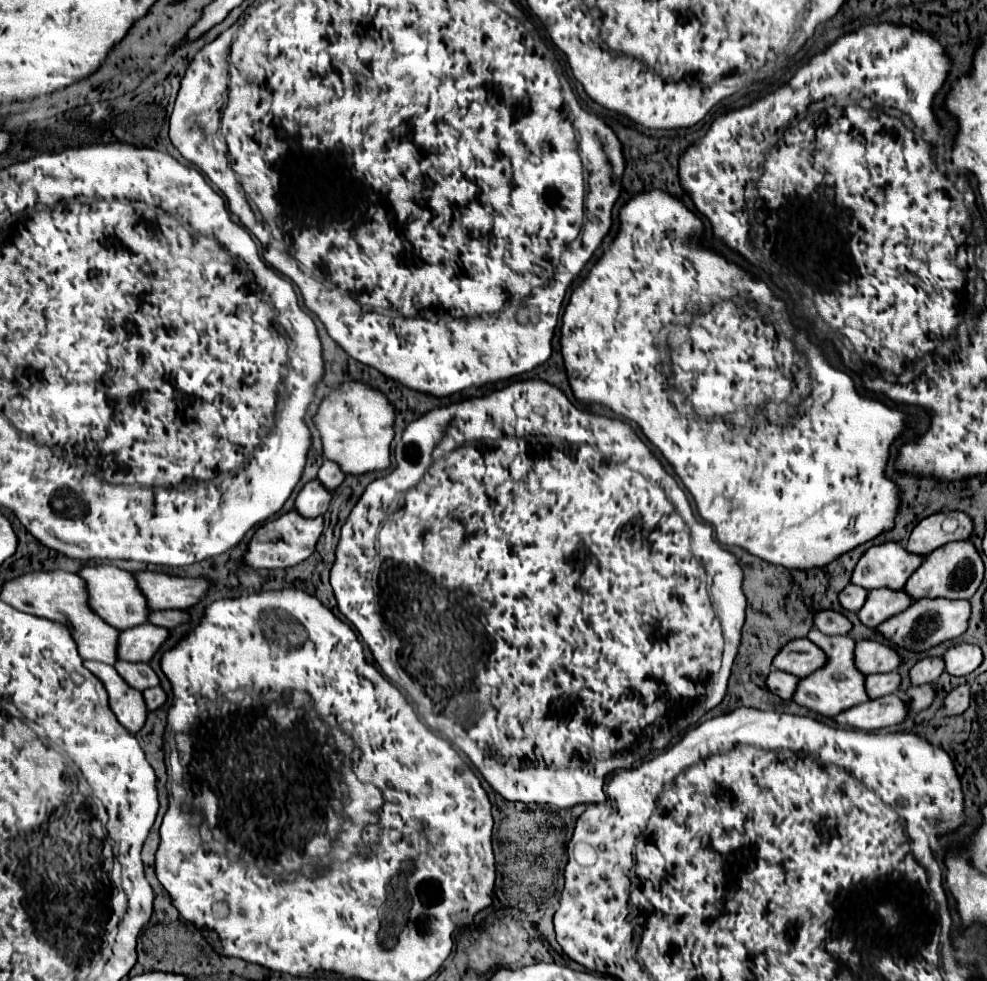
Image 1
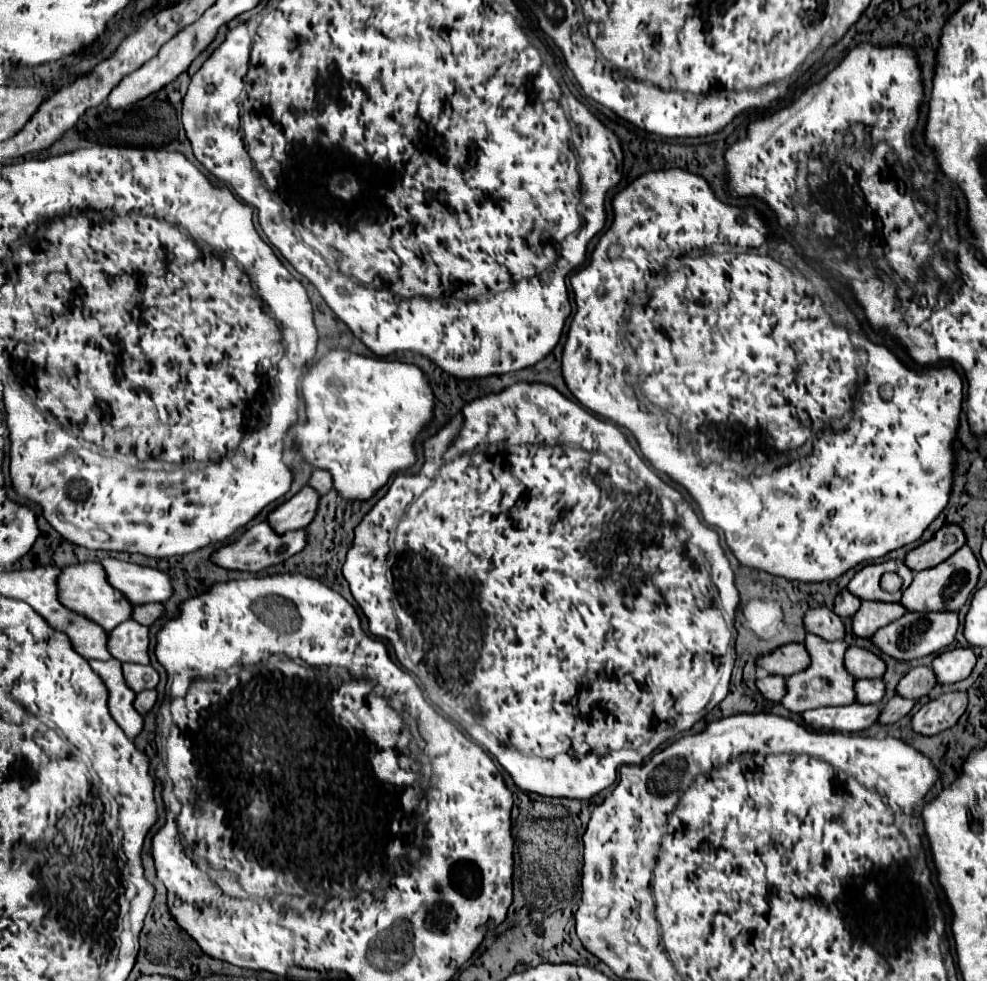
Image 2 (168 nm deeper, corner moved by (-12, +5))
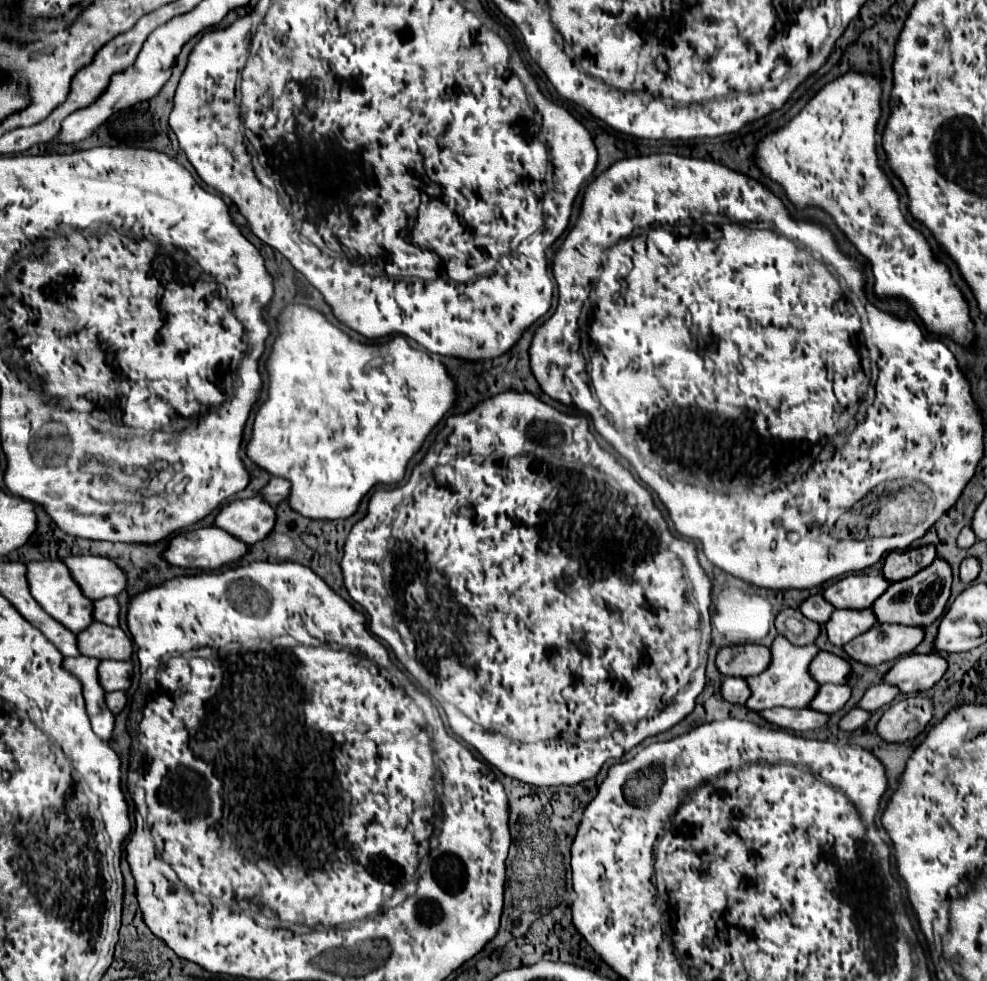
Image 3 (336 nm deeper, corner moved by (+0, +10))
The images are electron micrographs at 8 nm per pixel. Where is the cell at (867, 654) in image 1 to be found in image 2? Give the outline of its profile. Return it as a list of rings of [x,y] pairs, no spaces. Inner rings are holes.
[[[848,647],[844,665],[854,679],[876,679],[876,677],[882,677],[886,669],[882,659],[878,659],[874,653],[860,647]]]

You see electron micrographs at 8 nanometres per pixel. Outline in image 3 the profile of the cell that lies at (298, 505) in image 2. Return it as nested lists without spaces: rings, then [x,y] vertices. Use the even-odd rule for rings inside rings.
[[[264,496],[234,500],[216,516],[218,528],[230,530],[230,534],[242,538],[246,544],[264,540],[274,530],[274,524],[276,508]]]

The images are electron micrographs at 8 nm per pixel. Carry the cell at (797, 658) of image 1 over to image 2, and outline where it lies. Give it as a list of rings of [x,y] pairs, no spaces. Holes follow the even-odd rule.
[[[790,643],[776,647],[774,651],[758,657],[758,667],[768,671],[770,675],[790,677],[798,671],[804,671],[810,665],[810,657],[800,643]]]

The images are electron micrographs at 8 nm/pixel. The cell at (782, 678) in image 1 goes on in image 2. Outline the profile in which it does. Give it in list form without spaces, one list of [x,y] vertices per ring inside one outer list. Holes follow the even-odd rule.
[[[760,675],[756,677],[756,687],[758,691],[764,695],[764,699],[768,701],[780,701],[786,693],[786,685],[784,685],[784,677],[778,675],[766,675],[760,679]]]

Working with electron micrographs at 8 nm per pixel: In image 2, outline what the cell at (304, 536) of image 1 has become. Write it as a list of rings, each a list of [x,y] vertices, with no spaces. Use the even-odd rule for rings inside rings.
[[[258,523],[258,525],[250,527],[244,535],[240,535],[234,543],[228,543],[228,545],[216,549],[210,557],[210,561],[222,569],[228,569],[228,571],[252,571],[252,573],[256,573],[256,571],[262,571],[270,565],[286,561],[294,553],[302,551],[304,545],[306,545],[304,531],[288,531],[286,535],[278,537],[278,535],[274,535],[274,531],[270,529],[268,523]]]

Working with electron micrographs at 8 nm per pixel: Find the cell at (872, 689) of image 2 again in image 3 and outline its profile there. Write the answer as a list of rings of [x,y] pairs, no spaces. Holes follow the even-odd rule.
[[[822,684],[818,696],[810,702],[810,708],[834,714],[850,700],[850,696],[852,690],[848,684]]]

